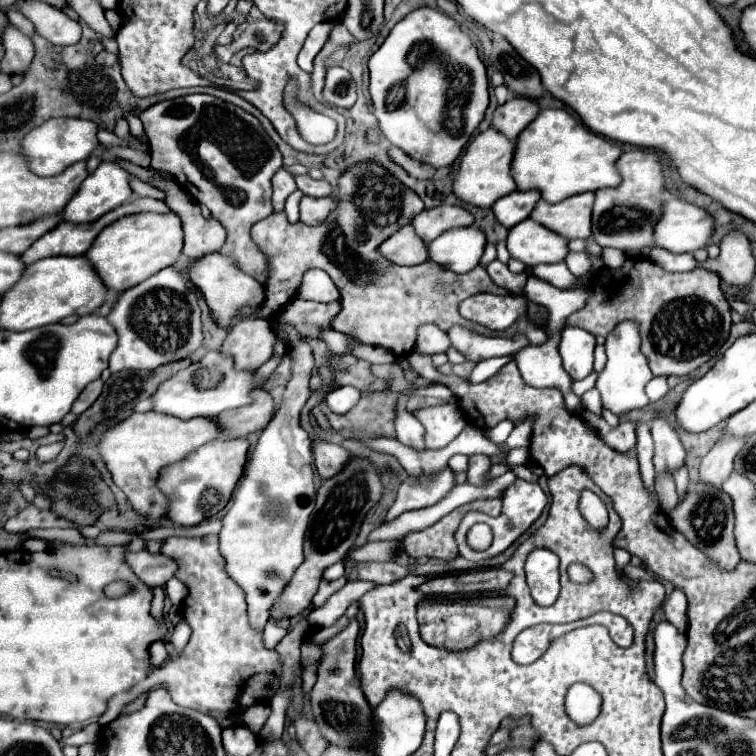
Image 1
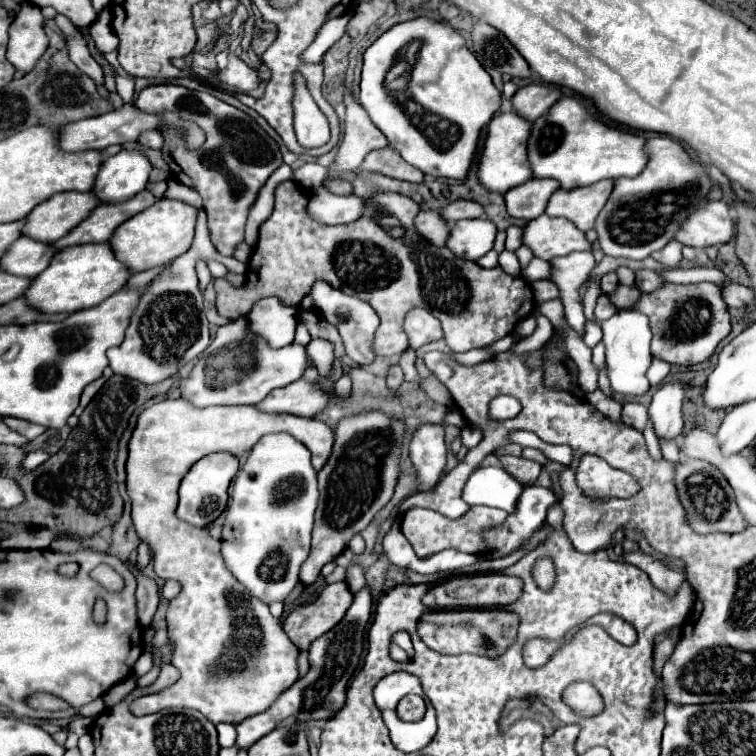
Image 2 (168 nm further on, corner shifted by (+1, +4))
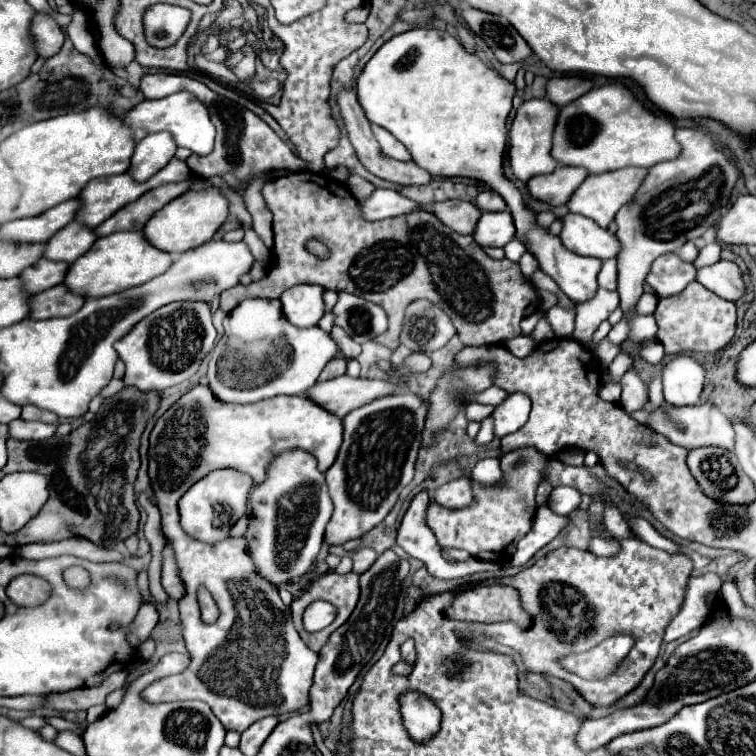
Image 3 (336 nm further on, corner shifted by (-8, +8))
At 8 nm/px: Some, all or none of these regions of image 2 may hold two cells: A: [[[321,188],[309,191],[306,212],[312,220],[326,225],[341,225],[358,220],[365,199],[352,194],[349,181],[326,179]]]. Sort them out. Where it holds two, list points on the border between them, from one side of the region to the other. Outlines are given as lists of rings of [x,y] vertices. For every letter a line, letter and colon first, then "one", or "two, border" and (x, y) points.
A: two, border (322, 187), (337, 194), (351, 193)

